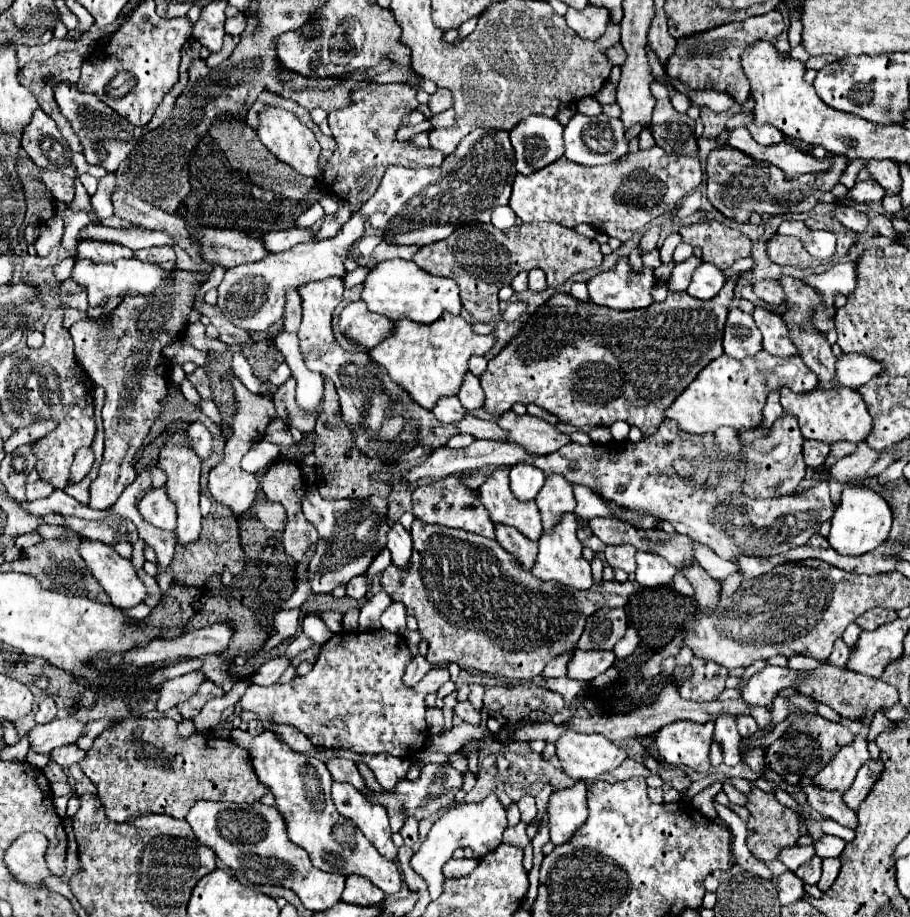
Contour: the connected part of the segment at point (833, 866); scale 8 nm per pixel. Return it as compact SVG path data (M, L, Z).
M825 858L823 860L823 874L821 874L821 880L817 884L821 892L827 892L831 888L831 884L835 882L835 878L839 874L839 868L841 868L839 858Z

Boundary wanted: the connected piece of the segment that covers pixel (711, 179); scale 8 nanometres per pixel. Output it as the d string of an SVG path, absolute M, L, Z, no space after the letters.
M721 146L715 148L707 158L707 198L725 218L733 222L749 222L753 212L769 216L787 212L811 212L819 202L819 196L839 182L847 166L847 158L843 156L833 156L833 160L835 164L831 172L803 174L787 180L783 172L779 172L779 168L773 164L759 164L731 146Z

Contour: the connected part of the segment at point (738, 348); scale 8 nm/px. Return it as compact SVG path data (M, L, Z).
M741 310L729 312L729 318L725 324L723 348L725 348L725 354L735 360L755 356L757 352L763 350L761 332L749 314L745 314Z

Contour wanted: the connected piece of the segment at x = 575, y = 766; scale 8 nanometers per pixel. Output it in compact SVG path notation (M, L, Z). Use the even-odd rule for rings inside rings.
M565 732L555 746L563 772L573 780L595 780L615 770L627 758L625 750L617 748L601 734Z

